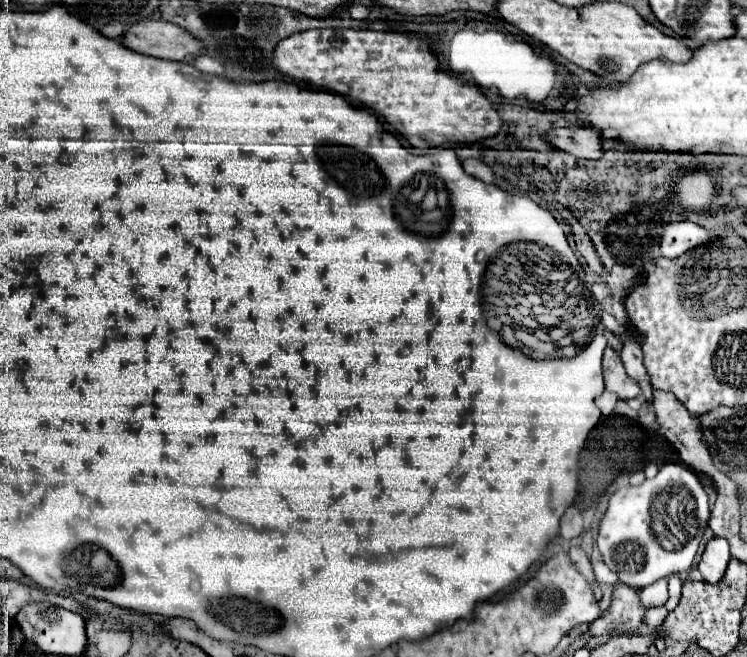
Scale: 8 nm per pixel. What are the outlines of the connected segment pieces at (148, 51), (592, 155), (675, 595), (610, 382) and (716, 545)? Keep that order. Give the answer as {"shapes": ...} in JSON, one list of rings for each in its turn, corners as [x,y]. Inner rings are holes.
{"shapes":[[[[145,19],[139,25],[131,25],[121,43],[137,53],[183,63],[191,63],[203,51],[203,43],[197,37],[163,19]]],[[[567,127],[557,129],[557,133],[549,133],[545,137],[551,145],[561,151],[567,151],[581,159],[601,159],[603,155],[603,139],[597,129],[591,127]]],[[[671,575],[669,577],[669,599],[665,603],[667,611],[673,611],[677,607],[679,599],[681,599],[681,585],[683,585],[683,581],[681,581],[679,575]]],[[[607,347],[603,355],[603,375],[605,375],[605,389],[617,393],[621,399],[639,395],[639,385],[625,373],[619,355],[611,347]]],[[[713,537],[707,541],[697,569],[701,571],[701,575],[707,583],[717,583],[723,577],[729,559],[731,559],[729,543],[721,537]]]]}

